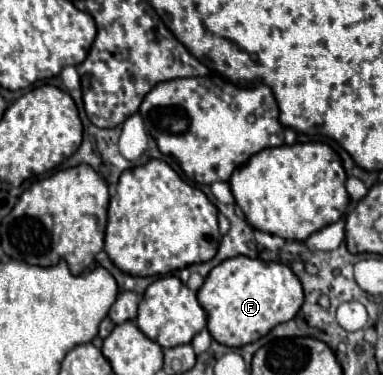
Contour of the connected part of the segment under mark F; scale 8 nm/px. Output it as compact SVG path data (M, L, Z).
M235 256L223 260L209 272L197 292L197 300L207 312L207 328L213 340L239 348L265 336L277 324L293 320L303 306L303 288L287 264Z

